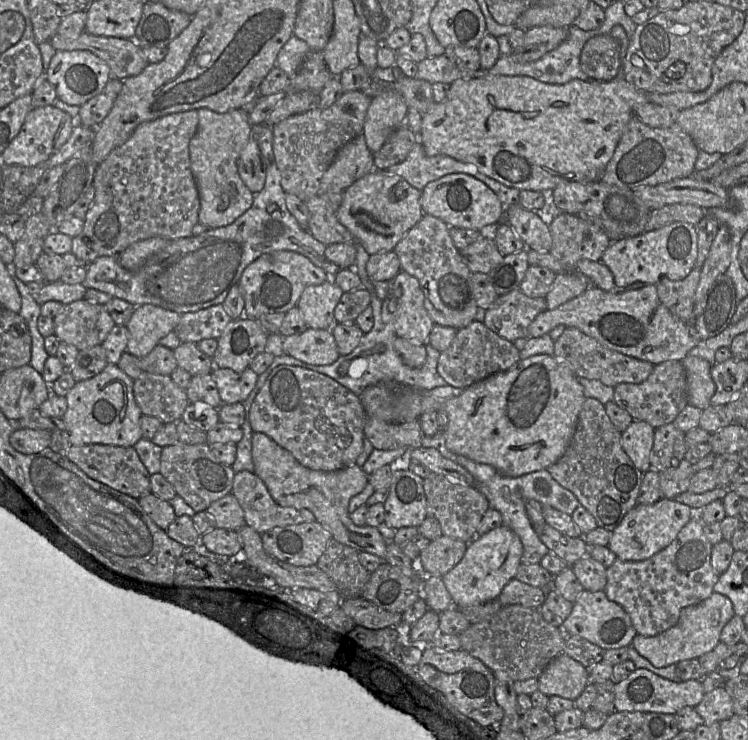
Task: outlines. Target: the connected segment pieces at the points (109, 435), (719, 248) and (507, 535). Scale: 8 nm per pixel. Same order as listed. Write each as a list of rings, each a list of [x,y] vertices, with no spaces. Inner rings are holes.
[[[115,364],[106,367],[92,378],[78,381],[65,395],[67,410],[62,417],[69,444],[82,446],[103,444],[133,447],[141,438],[142,412],[133,392],[134,380]]]
[[[720,225],[712,242],[709,254],[701,268],[700,281],[694,296],[700,302],[713,282],[726,273],[731,262],[731,236],[729,229]]]
[[[506,526],[476,536],[468,544],[460,562],[442,577],[452,597],[453,607],[477,605],[498,598],[504,586],[516,578],[522,554],[520,538]]]

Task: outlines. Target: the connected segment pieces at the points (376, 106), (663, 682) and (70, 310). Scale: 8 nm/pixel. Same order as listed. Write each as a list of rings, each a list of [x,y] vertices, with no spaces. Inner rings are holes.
[[[384,90],[371,99],[364,121],[363,135],[372,154],[400,127],[407,111],[408,106],[403,97],[394,90]]]
[[[635,669],[614,686],[614,707],[617,712],[663,713],[676,715],[684,707],[696,707],[704,697],[700,680],[674,682],[647,669]]]
[[[84,298],[64,305],[53,321],[54,335],[59,341],[74,345],[79,351],[102,344],[115,325],[104,305],[91,303]]]

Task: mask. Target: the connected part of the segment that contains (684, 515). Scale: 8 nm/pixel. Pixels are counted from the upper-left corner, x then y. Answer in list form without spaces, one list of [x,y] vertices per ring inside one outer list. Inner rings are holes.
[[[661,498],[653,504],[637,504],[611,531],[608,548],[624,561],[643,561],[667,547],[694,517],[694,510],[675,499]]]

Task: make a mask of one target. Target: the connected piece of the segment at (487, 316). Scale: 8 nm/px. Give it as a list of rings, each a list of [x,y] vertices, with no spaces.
[[[520,289],[498,296],[484,314],[484,324],[500,337],[512,343],[527,337],[532,321],[547,310],[544,297],[530,298]]]

